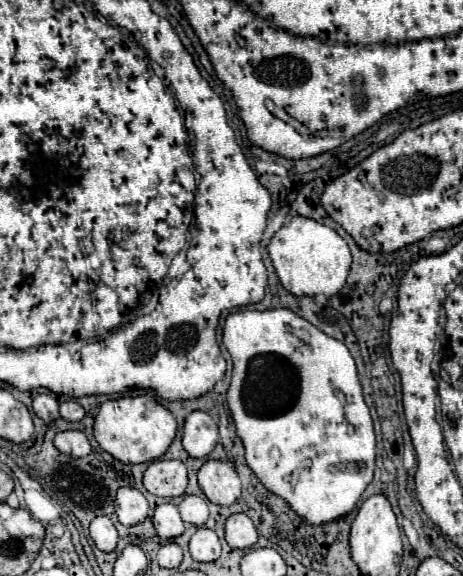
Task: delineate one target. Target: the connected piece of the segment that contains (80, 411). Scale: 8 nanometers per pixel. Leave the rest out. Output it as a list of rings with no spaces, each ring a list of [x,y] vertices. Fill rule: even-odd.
[[[64,401],[64,403],[60,403],[60,415],[66,421],[80,421],[86,415],[86,411],[76,401]]]

